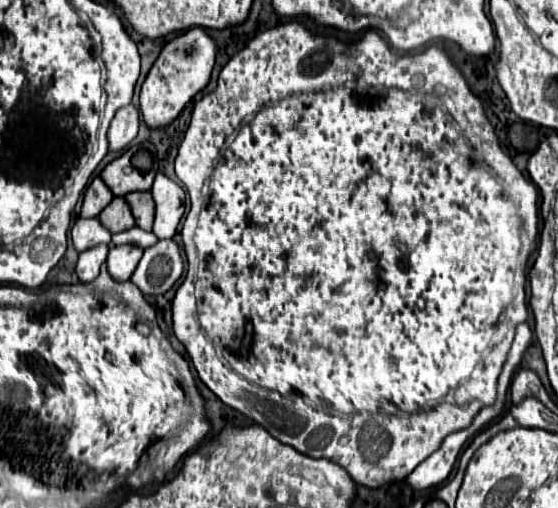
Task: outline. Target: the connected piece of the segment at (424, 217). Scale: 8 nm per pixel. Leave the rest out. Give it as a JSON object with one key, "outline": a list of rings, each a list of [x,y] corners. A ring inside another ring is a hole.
{"outline":[[[297,20],[269,28],[257,34],[225,64],[217,88],[195,104],[191,124],[175,158],[175,174],[189,192],[191,210],[181,230],[187,272],[173,298],[173,332],[185,346],[199,380],[223,404],[261,424],[273,438],[297,452],[311,458],[327,458],[343,466],[357,484],[379,488],[403,480],[441,446],[447,434],[467,428],[483,406],[495,402],[497,378],[511,348],[515,326],[529,318],[525,300],[526,264],[537,247],[539,192],[503,151],[481,100],[469,90],[467,80],[441,44],[431,44],[421,54],[399,56],[377,30],[363,32],[355,42],[343,42],[335,34],[313,32]],[[423,108],[427,108],[427,124],[423,124],[421,118]],[[233,132],[237,132],[235,140],[221,152],[221,146]],[[207,178],[207,196],[199,200],[201,186]]]}

